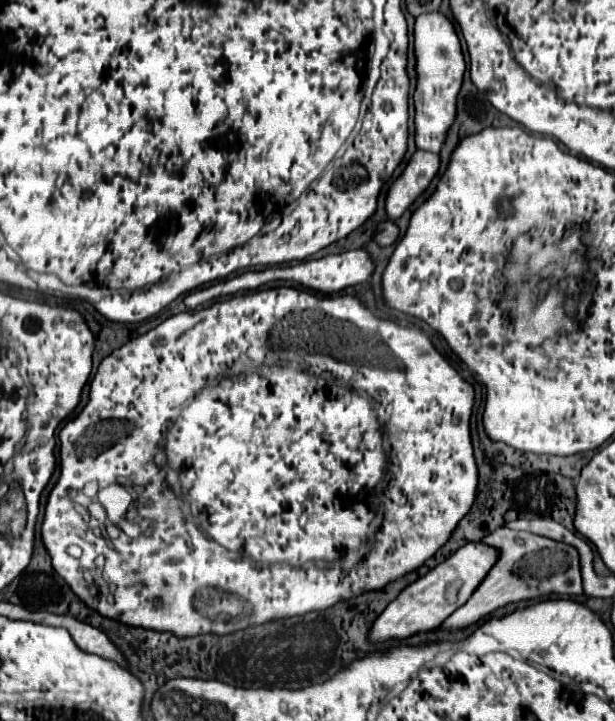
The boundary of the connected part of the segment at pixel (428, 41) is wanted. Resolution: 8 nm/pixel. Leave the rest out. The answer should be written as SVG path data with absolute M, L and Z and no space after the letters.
M427 13L417 17L415 21L415 43L413 49L417 57L417 87L413 93L415 101L415 145L417 149L425 149L431 153L439 153L445 133L455 119L455 103L457 93L461 89L465 61L461 53L459 37L451 25L451 21L441 13Z

